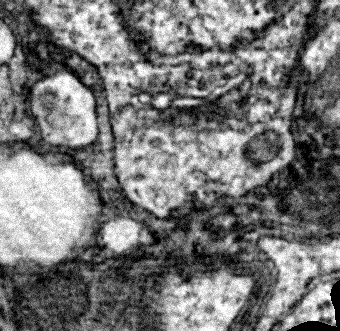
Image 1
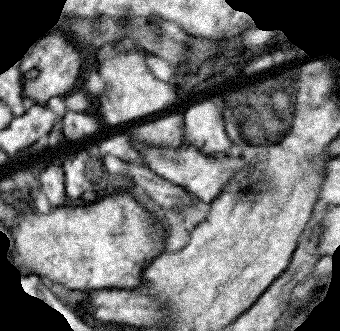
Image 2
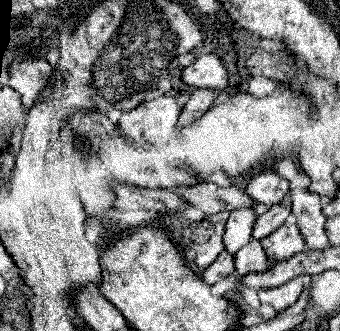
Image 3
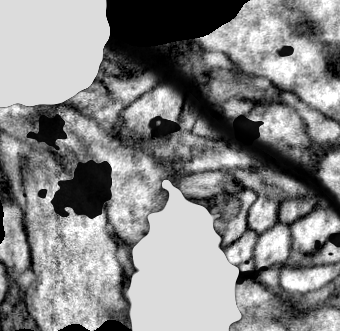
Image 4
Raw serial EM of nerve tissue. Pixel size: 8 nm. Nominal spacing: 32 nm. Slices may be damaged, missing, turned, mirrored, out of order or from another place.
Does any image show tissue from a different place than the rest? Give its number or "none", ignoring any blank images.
1

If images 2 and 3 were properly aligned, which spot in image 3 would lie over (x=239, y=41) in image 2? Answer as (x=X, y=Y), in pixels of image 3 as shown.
(x=222, y=16)

